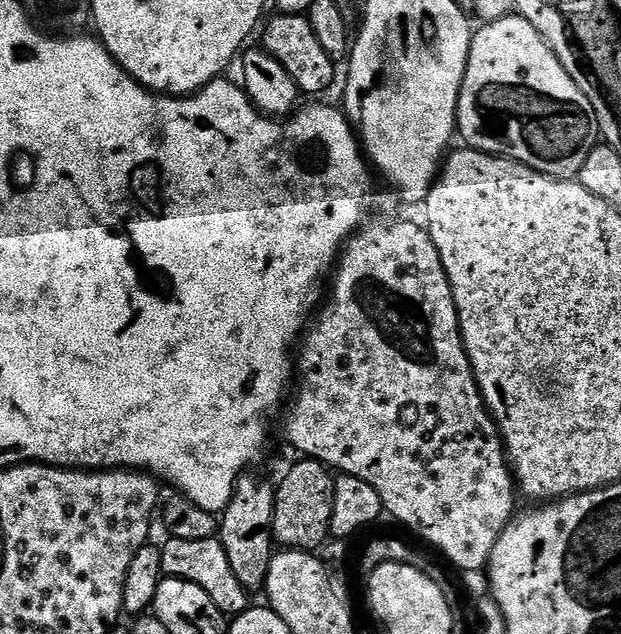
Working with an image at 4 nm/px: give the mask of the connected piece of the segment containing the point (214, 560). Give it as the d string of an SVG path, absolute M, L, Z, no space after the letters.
M169 536L167 540L160 549L160 571L164 577L177 577L198 583L198 587L202 587L202 591L206 591L206 595L214 599L216 606L225 615L239 615L250 608L250 594L234 576L230 559L226 559L226 551L219 539L178 539Z

